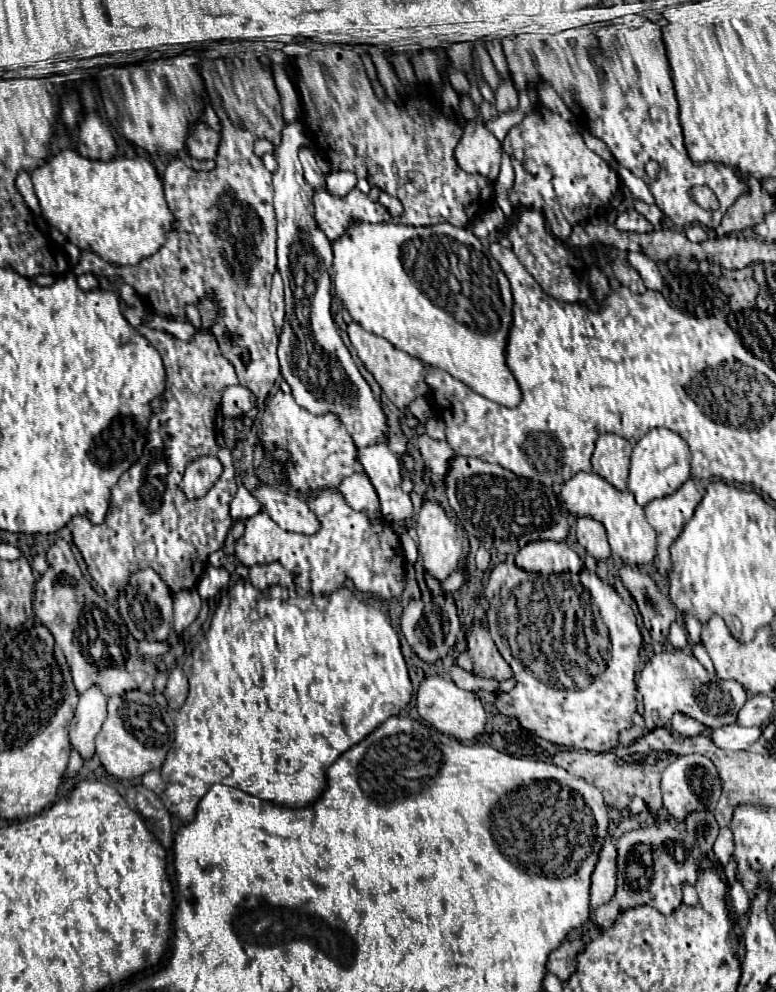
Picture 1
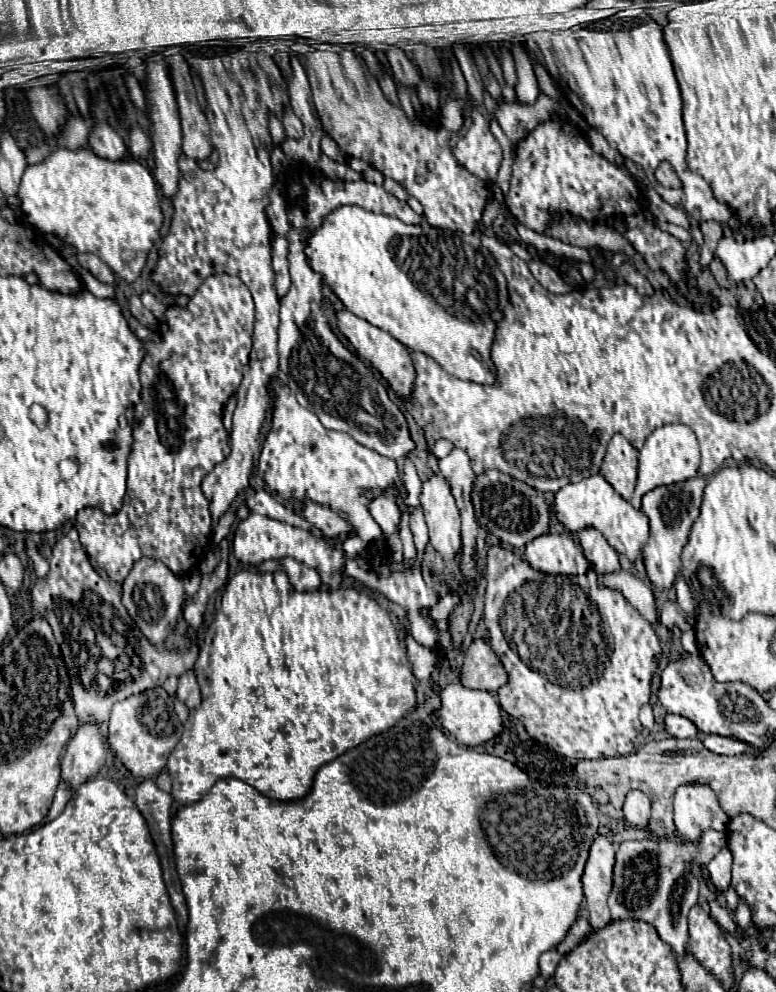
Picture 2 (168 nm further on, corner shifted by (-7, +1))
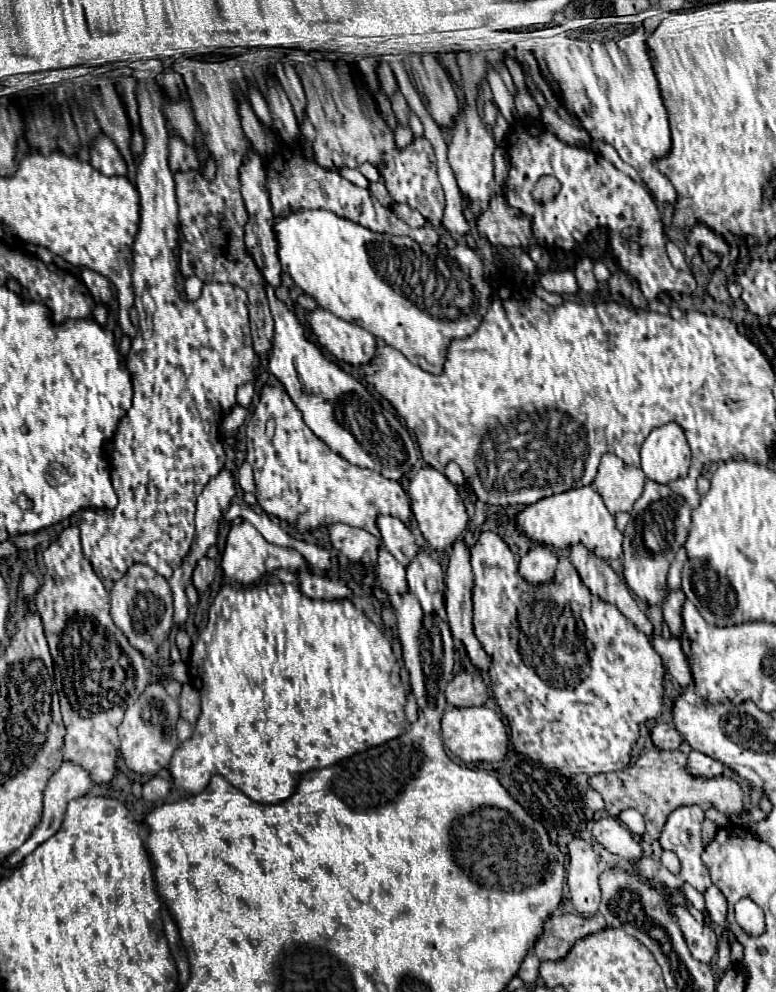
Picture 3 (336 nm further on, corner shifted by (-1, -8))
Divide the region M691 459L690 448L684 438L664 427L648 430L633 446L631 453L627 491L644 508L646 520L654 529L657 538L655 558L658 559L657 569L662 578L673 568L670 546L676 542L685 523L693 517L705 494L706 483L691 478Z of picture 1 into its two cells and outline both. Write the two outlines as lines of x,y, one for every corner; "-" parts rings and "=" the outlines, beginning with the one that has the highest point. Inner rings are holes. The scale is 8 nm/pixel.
664,427
650,429
633,446
627,491
634,495
634,500
641,507
645,507
651,500
671,495
687,479
691,479
691,459
689,445
678,433
=
687,479
686,483
681,485
681,487
671,495
651,500
645,507
643,507
646,520
650,523
652,529
654,529
657,538
657,554
655,555
655,558
658,559
657,569
662,578
665,578
667,574
670,574
670,571
672,571
673,568
669,550
670,546
673,546
674,542
676,542
676,539
684,528
685,523
689,522
689,519
693,517
696,507
700,502
702,502
705,494
705,486
706,483
699,479

